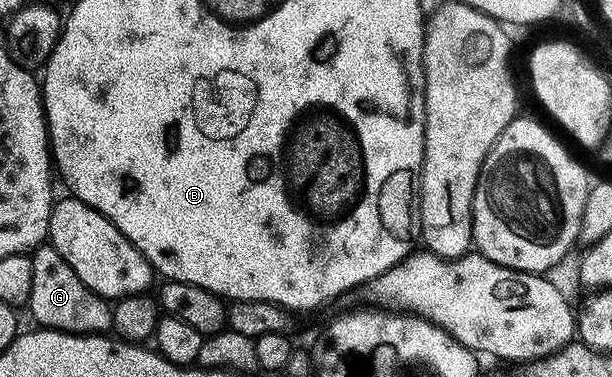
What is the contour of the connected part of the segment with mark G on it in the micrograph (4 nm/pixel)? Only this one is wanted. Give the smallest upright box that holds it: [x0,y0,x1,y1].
[29,244,112,335]

